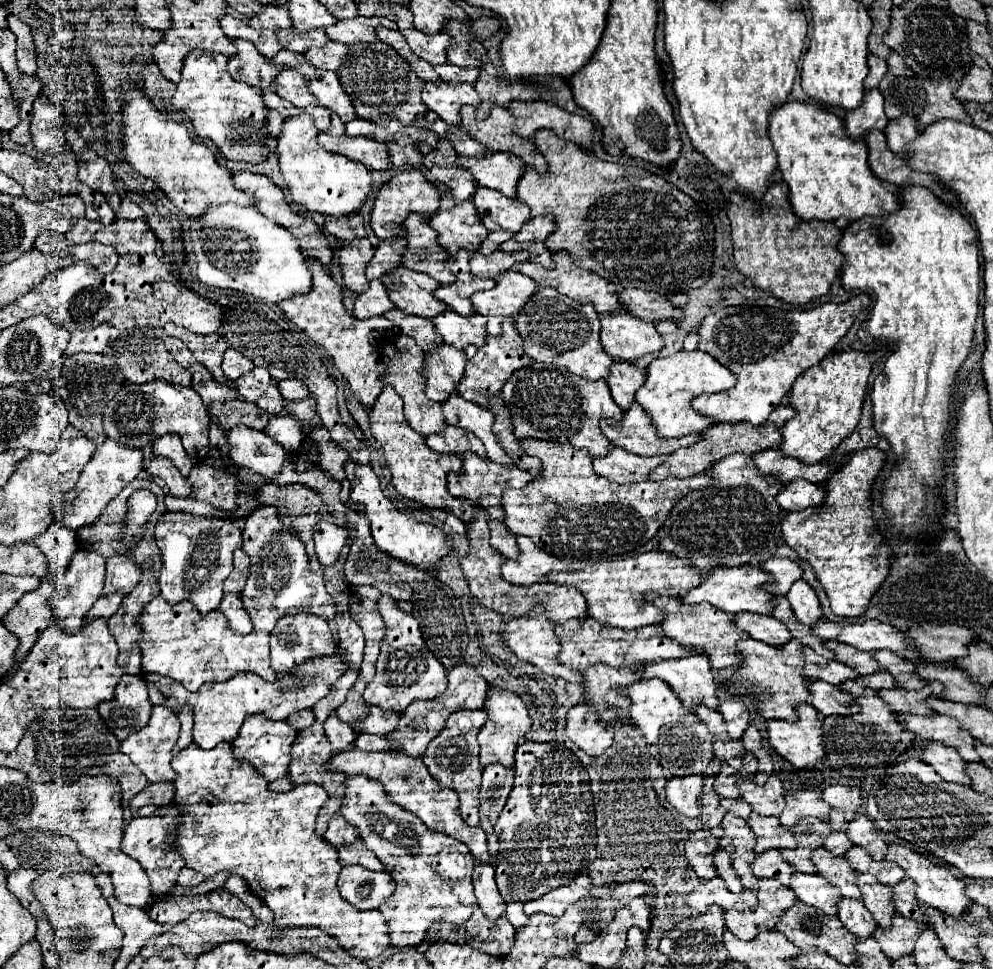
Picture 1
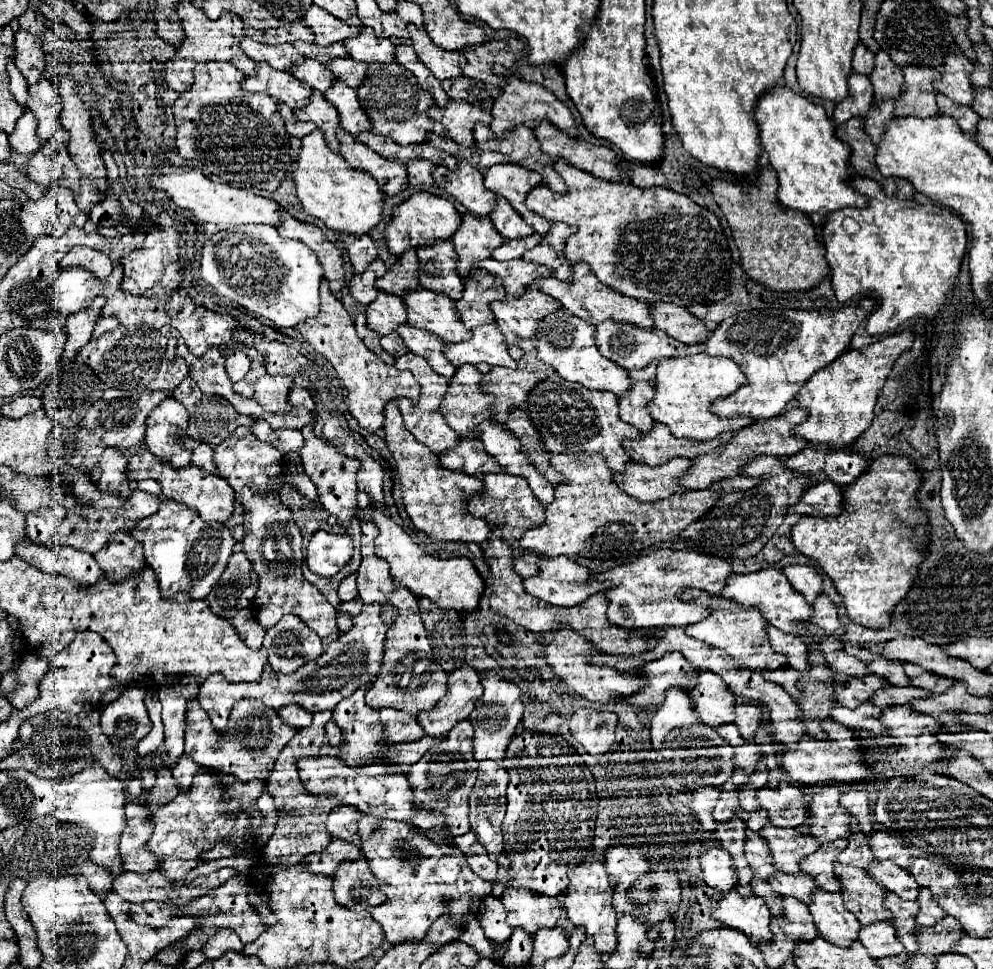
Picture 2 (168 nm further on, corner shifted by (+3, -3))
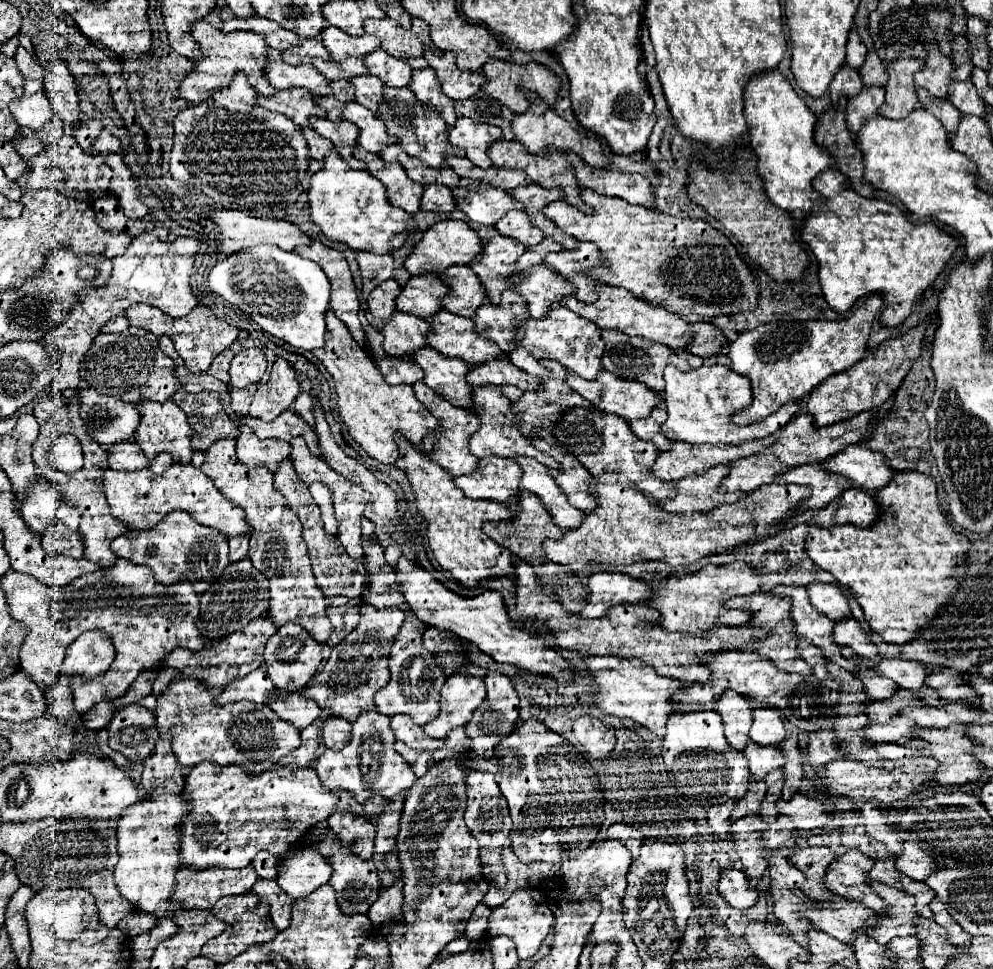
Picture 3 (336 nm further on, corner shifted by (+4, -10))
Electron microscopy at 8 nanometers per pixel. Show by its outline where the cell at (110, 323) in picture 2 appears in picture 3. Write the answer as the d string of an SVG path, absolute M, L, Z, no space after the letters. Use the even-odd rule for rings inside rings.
M118 315L118 317L112 317L104 327L102 327L102 331L106 331L106 333L116 333L116 331L124 331L124 329L128 329L128 319L126 319L126 315Z

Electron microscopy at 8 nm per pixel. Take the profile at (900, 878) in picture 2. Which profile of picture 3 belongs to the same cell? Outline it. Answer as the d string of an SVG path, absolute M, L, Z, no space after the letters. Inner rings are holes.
M902 877L902 889L910 895L916 897L916 911L922 913L922 916L933 919L934 913L931 911L930 903L936 899L934 891L930 887L926 887L926 883L920 883L920 881L914 881L914 879L908 879L908 877Z

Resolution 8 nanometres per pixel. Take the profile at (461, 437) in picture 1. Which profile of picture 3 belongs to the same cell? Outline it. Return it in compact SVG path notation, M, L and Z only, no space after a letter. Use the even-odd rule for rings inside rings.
M488 456L480 459L472 475L456 477L454 483L470 499L488 499L496 503L514 503L520 491L522 469L514 459Z

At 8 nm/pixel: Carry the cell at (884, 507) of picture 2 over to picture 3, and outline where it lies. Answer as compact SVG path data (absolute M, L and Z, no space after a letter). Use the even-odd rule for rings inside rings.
M898 471L890 485L876 491L874 497L884 509L874 527L862 529L856 525L834 525L824 529L812 525L806 537L806 553L820 569L832 573L840 585L848 587L864 609L870 629L886 643L898 645L914 639L922 627L930 625L930 619L936 619L950 603L954 603L954 593L966 579L966 555L970 551L970 541L966 535L956 533L946 513L942 513L936 483L930 475Z

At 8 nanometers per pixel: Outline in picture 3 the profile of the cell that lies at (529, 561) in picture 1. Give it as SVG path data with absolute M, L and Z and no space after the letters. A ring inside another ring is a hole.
M596 573L586 579L590 589L582 617L602 617L608 607L626 603L646 603L652 595L652 585L622 573Z

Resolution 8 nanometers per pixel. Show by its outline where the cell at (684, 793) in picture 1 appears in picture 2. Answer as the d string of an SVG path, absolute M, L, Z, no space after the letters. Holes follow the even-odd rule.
M701 786L701 788L691 792L689 808L691 808L693 816L697 818L699 825L706 831L716 829L712 813L717 800L719 800L719 791L717 788L713 788L713 786Z

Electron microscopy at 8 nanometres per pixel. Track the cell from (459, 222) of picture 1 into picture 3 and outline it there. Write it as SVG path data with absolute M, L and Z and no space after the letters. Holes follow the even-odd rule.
M502 235L484 241L484 247L486 247L484 255L470 267L482 279L482 285L486 287L490 301L500 303L502 291L506 291L510 285L508 277L518 273L514 263L526 251L526 247L516 239L502 237Z

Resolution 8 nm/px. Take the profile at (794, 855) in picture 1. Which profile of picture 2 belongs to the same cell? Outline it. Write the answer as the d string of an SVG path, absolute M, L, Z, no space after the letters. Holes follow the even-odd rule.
M838 838L829 844L820 844L821 847L811 856L801 860L801 870L811 874L819 888L829 892L840 893L840 883L835 880L834 863L837 861L837 852L842 852L848 846L847 838Z

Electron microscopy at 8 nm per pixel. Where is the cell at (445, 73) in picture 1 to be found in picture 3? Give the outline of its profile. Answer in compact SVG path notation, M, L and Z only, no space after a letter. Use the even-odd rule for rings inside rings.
M480 91L478 95L466 99L466 101L454 101L454 107L460 117L470 117L478 123L488 123L488 125L498 125L500 129L508 129L514 115L512 111Z

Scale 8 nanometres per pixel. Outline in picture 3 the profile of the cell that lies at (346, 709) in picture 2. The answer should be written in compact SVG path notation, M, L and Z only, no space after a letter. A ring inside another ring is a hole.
M370 711L362 713L352 729L352 741L340 749L330 751L326 749L316 763L318 777L322 779L322 785L330 791L350 791L358 803L366 803L370 795L382 795L384 799L392 799L394 795L406 791L410 785L414 785L414 771L410 771L410 765L394 751L394 733L390 729L390 717Z

